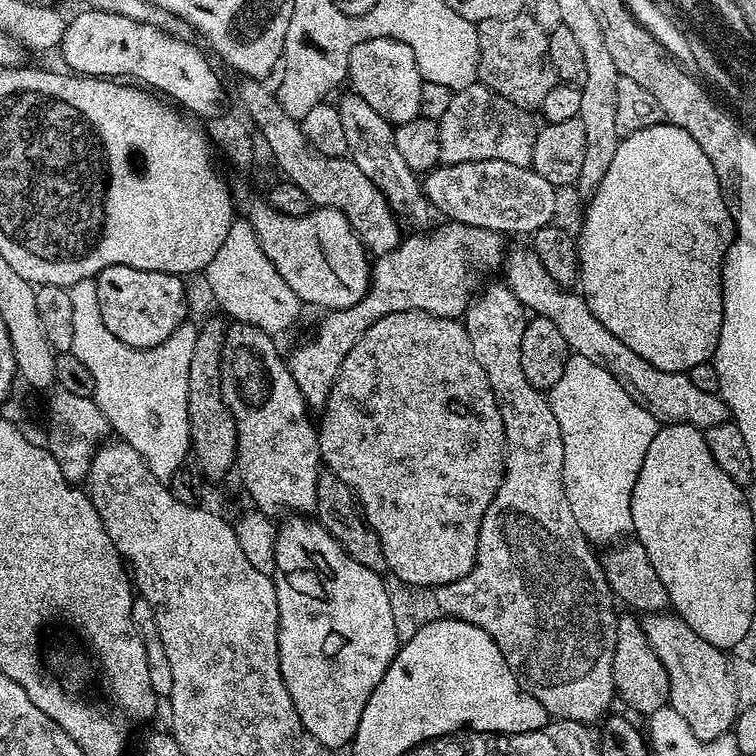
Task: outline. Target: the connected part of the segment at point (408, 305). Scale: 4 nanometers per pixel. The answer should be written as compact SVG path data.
M455 222L440 223L444 224L438 225L436 229L433 227L427 234L412 234L416 236L410 237L409 240L408 237L401 239L394 250L379 253L370 268L366 295L358 302L354 302L354 306L329 311L325 315L328 317L317 326L316 333L309 340L302 341L293 350L292 356L287 357L288 369L292 372L294 382L298 382L302 390L305 404L316 410L323 409L336 381L338 370L342 362L346 362L346 354L354 350L358 338L362 338L362 334L366 334L368 327L378 322L378 318L386 318L386 314L395 312L428 312L432 316L444 316L447 320L463 317L464 310L474 292L472 272L488 272L491 268L499 269L503 265L506 259L506 247L504 248L505 237L501 233Z

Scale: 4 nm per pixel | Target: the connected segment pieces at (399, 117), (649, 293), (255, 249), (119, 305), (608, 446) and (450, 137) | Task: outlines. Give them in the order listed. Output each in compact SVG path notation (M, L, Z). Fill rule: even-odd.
M374 38L356 44L348 55L346 80L351 91L370 102L370 106L374 106L374 110L378 110L378 114L382 114L382 118L394 126L410 122L415 116L421 115L420 103L424 100L426 84L420 78L414 52L402 42L390 38Z
M670 123L655 124L646 130L638 130L634 134L623 137L614 150L614 162L610 162L610 170L606 170L606 178L598 186L598 190L587 201L588 209L584 212L584 225L578 231L578 251L580 254L580 275L578 277L578 288L585 302L590 306L594 318L614 334L634 354L646 358L654 366L662 370L687 370L707 364L715 357L716 343L720 337L720 327L724 317L724 299L722 298L722 266L728 253L728 248L737 235L736 226L732 218L732 209L724 198L724 190L718 182L718 174L714 174L714 166L710 166L710 158L702 151L702 146L686 134L678 126Z
M233 219L226 242L222 242L218 254L214 254L211 262L204 267L202 276L208 279L213 298L224 307L223 315L232 316L228 318L233 321L277 334L286 331L300 316L301 300L268 261L247 219Z
M106 266L94 278L98 290L98 310L102 310L102 322L106 322L106 330L114 334L126 346L131 348L153 348L174 330L178 330L180 324L185 323L188 308L184 305L184 284L185 281L174 274L166 274L158 270L134 270L134 266Z
M575 354L569 355L566 362L566 370L562 370L562 378L558 378L558 382L554 382L554 386L547 393L547 397L549 406L554 410L554 418L558 418L558 430L562 430L564 489L566 490L566 502L570 502L570 510L574 514L574 522L578 522L578 530L582 530L584 537L593 545L611 545L613 542L627 537L624 535L629 535L632 532L630 498L634 494L634 482L638 482L638 470L642 470L642 458L646 458L646 450L650 446L650 442L654 442L654 434L656 433L658 422L616 381L614 374L610 374L610 370L602 370L602 366L598 366L598 362L590 362L590 358L582 358Z
M479 82L453 91L451 96L452 101L445 106L444 113L438 116L438 123L440 126L440 164L457 164L458 162L474 162L475 160L497 160L498 162L514 162L514 166L522 166L523 168L527 168L531 165L538 128L537 125L532 125L532 120L528 117L531 115L529 115L525 109L519 108L514 102L502 98L494 90L490 90L485 84Z

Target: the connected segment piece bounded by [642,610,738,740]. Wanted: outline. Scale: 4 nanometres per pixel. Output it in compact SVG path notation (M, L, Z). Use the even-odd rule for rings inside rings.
M671 610L647 613L643 617L642 623L646 639L650 642L650 646L654 646L654 654L658 654L658 662L662 662L662 666L666 666L666 678L670 678L670 694L668 695L670 707L678 710L678 714L682 714L682 718L686 718L690 730L699 740L713 740L731 733L736 723L738 705L729 657L724 657L727 655L721 649L706 642L704 636L694 634L694 630L690 630L690 626L686 626L684 619Z

